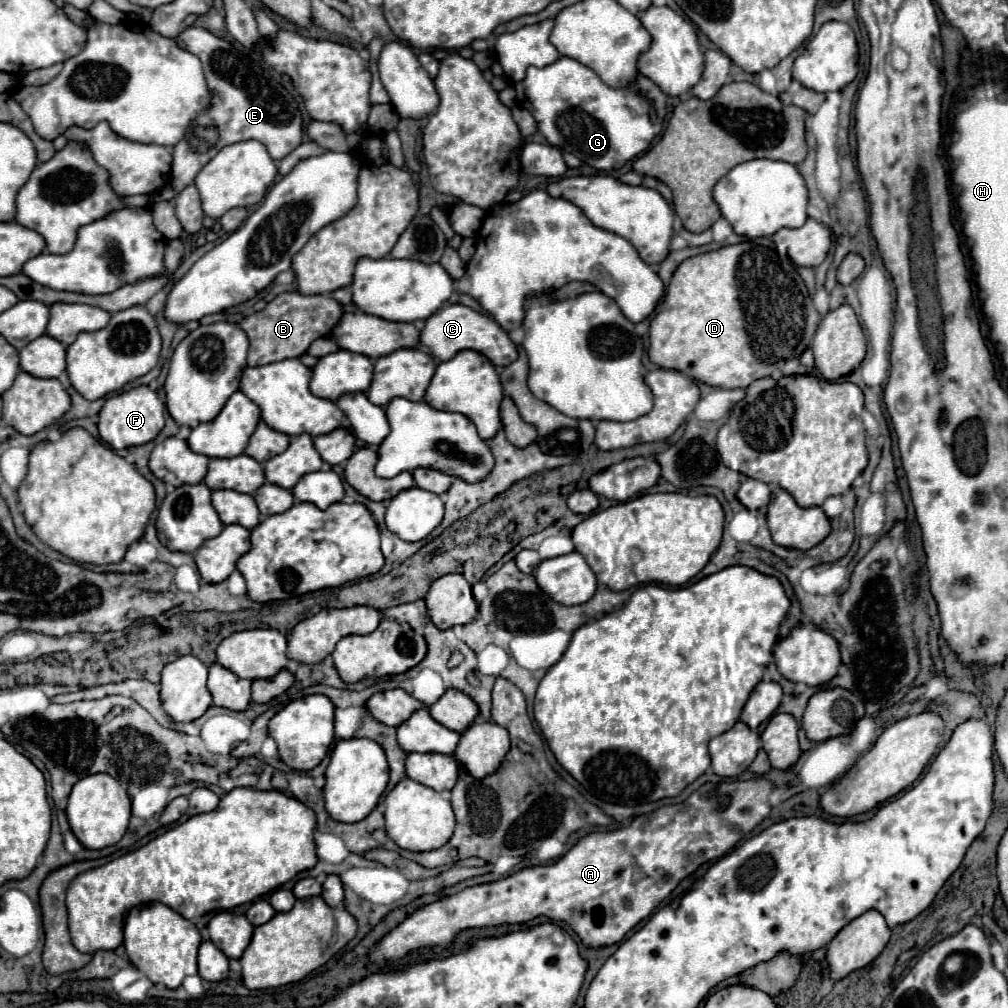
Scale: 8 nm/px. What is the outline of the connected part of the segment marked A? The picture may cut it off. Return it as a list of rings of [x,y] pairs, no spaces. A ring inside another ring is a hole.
[[[763,777],[749,781],[723,781],[717,785],[705,783],[697,791],[693,791],[687,801],[679,805],[665,805],[651,815],[637,817],[629,827],[609,833],[591,833],[583,837],[557,863],[545,867],[527,867],[501,881],[469,887],[457,895],[439,899],[419,909],[377,943],[377,947],[371,951],[371,961],[383,965],[391,959],[401,959],[409,951],[425,951],[433,945],[447,945],[457,931],[467,927],[495,927],[505,921],[527,923],[539,915],[545,915],[553,921],[565,921],[585,945],[601,947],[619,943],[639,921],[651,915],[655,907],[671,895],[671,891],[679,885],[681,879],[691,875],[699,865],[729,853],[745,833],[753,831],[763,819],[767,819],[771,813],[769,795],[773,791],[775,785]]]

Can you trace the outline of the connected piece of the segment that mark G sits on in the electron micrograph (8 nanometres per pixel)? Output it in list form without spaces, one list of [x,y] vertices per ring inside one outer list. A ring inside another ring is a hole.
[[[561,57],[555,63],[547,67],[529,67],[527,75],[523,81],[515,85],[517,91],[517,103],[521,107],[527,107],[535,121],[539,131],[547,137],[547,141],[561,151],[573,153],[579,157],[583,163],[599,169],[599,171],[613,171],[621,169],[629,159],[645,153],[651,145],[651,141],[663,131],[663,119],[667,111],[667,95],[647,77],[639,75],[633,89],[613,89],[605,85],[595,71],[585,67],[583,63],[571,59],[571,57]]]

